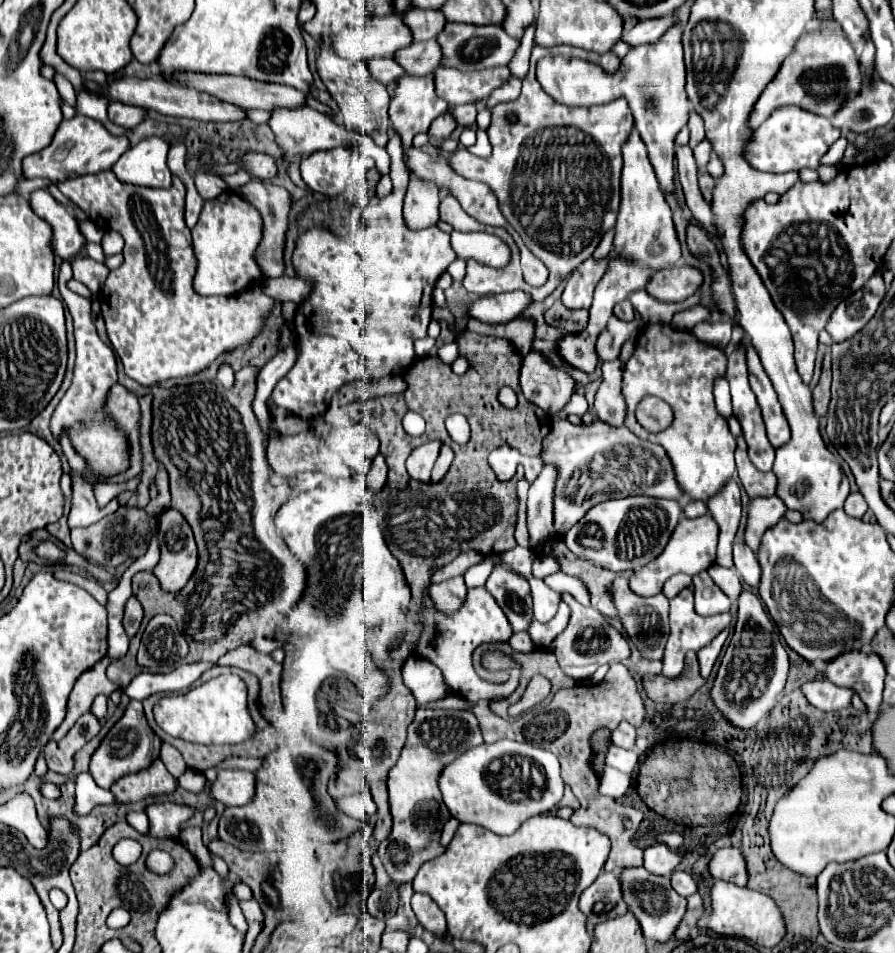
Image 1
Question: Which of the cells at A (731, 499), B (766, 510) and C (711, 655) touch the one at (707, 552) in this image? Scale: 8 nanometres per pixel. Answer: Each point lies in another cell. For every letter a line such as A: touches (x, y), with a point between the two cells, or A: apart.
A: touches (718, 533)
B: apart
C: apart

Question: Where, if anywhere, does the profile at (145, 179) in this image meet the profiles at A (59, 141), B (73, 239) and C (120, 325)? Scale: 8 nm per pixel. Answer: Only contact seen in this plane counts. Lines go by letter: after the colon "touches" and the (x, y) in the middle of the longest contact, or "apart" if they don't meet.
A: touches (119, 157)
B: apart
C: touches (141, 185)

